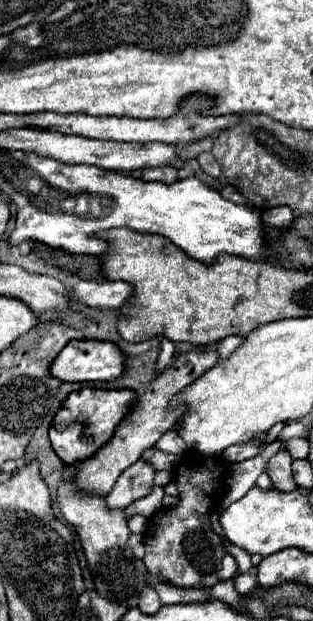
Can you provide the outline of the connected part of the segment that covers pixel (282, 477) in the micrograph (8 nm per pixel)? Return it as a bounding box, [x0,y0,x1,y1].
[267,451,297,491]

